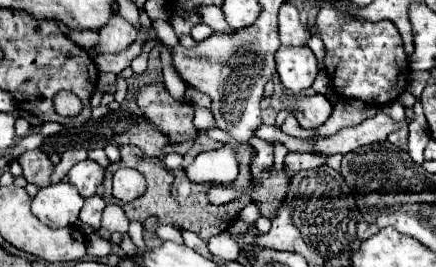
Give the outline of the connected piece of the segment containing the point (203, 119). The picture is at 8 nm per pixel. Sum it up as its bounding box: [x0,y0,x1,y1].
[195,107,215,129]

